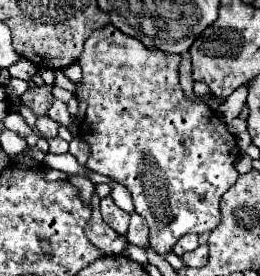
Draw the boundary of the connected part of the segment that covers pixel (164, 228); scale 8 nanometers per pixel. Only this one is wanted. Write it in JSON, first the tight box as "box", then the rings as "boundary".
{"box":[75,25,239,257],"boundary":[[[107,25],[93,31],[85,41],[79,57],[83,85],[77,85],[75,93],[77,101],[87,103],[87,115],[79,127],[81,139],[91,147],[87,169],[127,187],[135,213],[139,213],[149,227],[149,245],[161,257],[173,249],[179,237],[215,229],[215,223],[219,223],[221,195],[235,185],[239,177],[233,165],[239,157],[235,135],[229,133],[229,127],[205,103],[195,103],[185,97],[177,75],[179,61],[179,55],[147,49],[135,37],[127,37],[117,27]]]}

